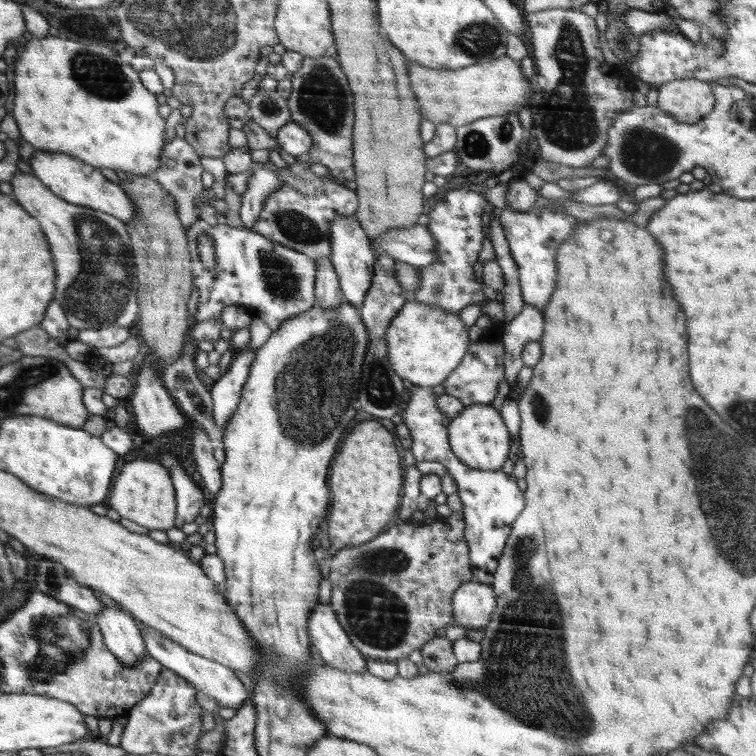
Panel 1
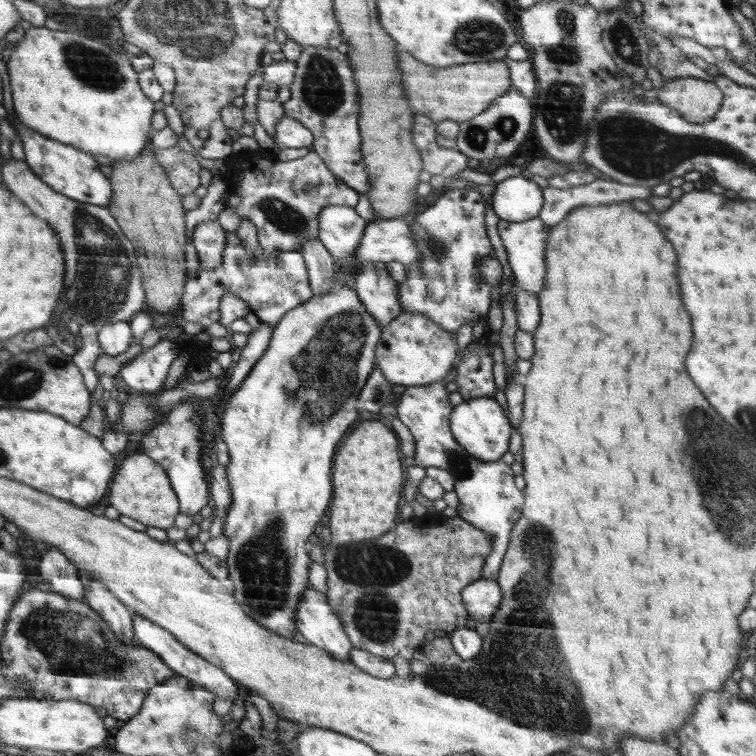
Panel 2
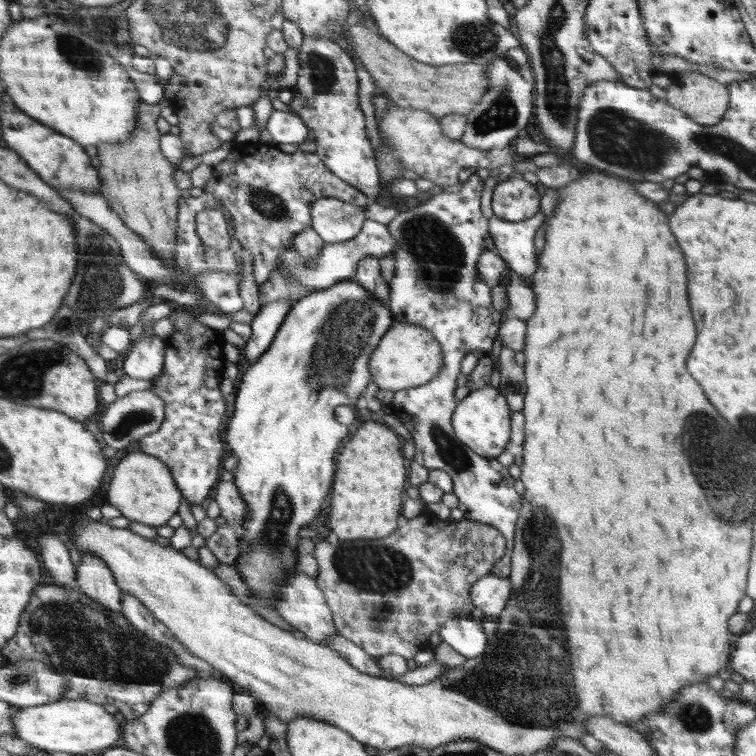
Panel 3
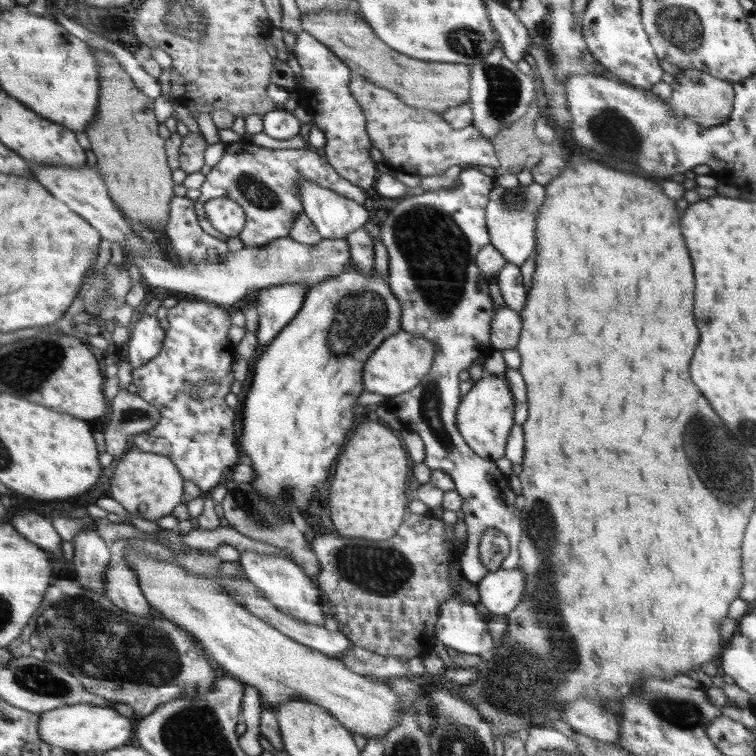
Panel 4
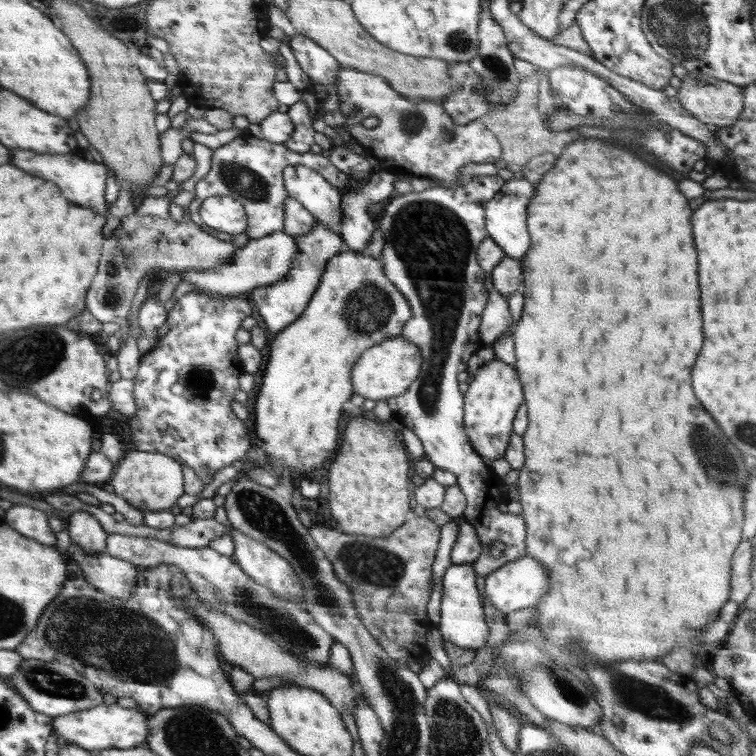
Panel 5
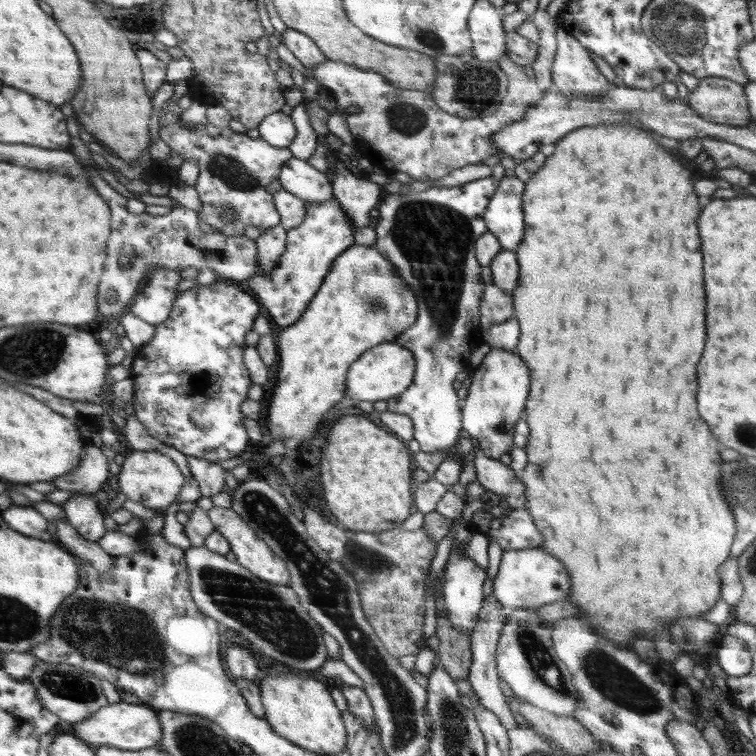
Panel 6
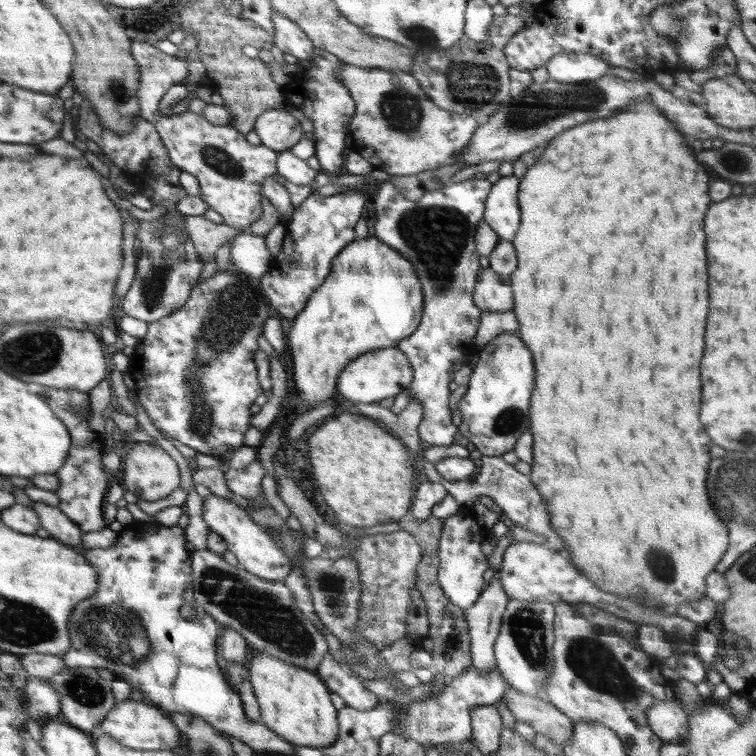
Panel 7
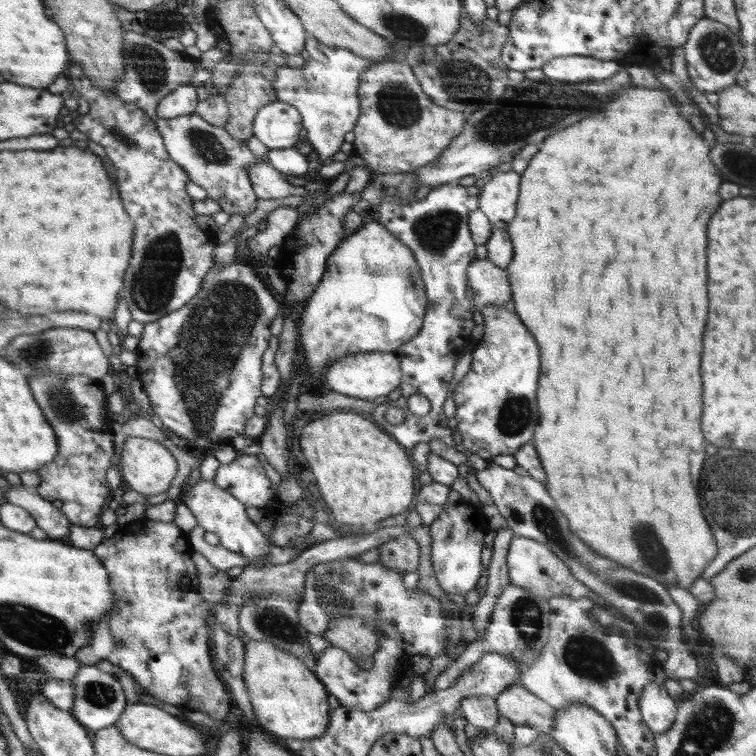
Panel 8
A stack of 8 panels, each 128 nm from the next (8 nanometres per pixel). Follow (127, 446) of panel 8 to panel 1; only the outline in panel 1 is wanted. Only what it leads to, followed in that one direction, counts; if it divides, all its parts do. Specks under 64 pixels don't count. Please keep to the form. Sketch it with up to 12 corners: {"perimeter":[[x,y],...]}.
{"perimeter":[[152,460],[122,464],[110,509],[149,530],[175,526],[171,474]]}

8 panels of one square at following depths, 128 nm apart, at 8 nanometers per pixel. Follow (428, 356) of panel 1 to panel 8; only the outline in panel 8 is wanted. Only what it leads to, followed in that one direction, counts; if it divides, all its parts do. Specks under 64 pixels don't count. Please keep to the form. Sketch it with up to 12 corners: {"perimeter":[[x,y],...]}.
{"perimeter":[[358,352],[327,366],[325,386],[361,399],[401,385],[394,352]]}

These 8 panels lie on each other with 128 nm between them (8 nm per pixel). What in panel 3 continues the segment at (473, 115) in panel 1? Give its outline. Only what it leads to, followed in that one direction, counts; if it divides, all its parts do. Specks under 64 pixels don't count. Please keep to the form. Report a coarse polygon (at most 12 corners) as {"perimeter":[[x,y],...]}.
{"perimeter":[[360,24],[344,27],[376,90],[438,119],[468,116],[486,65],[417,62]]}

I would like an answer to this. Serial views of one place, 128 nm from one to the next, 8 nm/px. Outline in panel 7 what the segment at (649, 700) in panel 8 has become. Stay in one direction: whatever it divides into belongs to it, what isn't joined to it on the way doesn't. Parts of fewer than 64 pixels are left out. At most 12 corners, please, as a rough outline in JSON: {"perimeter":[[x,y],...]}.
{"perimeter":[[660,700],[648,710],[652,730],[665,742],[688,736],[681,703]]}

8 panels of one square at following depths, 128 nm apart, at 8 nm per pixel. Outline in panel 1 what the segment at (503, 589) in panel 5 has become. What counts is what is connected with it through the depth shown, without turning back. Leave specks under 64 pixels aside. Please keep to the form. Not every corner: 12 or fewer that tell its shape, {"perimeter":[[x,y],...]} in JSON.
{"perimeter":[[475,580],[454,594],[455,624],[482,630],[496,605],[491,585]]}

